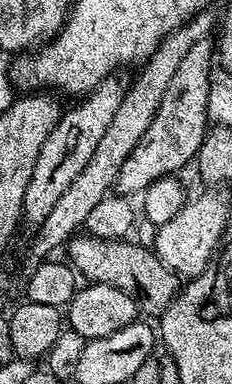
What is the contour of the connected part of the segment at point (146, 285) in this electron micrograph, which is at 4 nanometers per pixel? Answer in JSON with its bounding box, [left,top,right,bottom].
[65,232,181,315]

